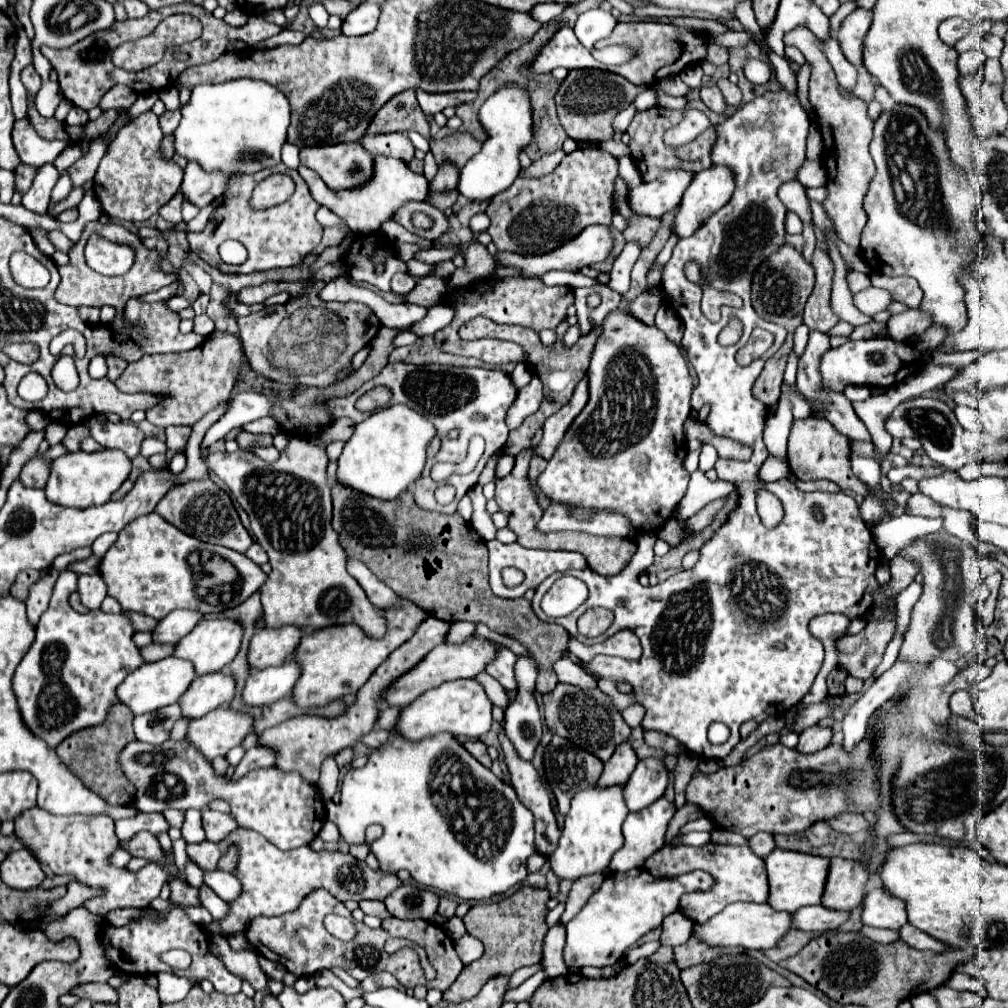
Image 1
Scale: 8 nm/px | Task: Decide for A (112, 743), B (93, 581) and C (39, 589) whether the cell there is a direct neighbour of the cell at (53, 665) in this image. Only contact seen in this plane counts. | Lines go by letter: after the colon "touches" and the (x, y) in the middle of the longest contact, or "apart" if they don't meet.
A: touches (88, 726)
B: touches (77, 582)
C: touches (49, 601)

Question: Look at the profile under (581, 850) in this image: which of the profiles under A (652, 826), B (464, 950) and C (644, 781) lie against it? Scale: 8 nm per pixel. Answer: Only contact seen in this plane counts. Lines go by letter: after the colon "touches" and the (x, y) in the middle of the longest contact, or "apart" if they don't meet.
A: touches (623, 840)
B: apart
C: touches (624, 800)

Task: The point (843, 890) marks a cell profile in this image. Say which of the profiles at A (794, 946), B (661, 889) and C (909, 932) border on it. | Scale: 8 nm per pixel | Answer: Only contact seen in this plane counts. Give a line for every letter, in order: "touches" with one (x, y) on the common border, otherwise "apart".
A: apart
B: apart
C: apart

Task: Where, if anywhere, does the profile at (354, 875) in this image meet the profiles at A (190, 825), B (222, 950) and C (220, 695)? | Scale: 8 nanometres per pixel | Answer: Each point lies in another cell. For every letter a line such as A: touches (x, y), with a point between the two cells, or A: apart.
A: touches (196, 843)
B: touches (218, 935)
C: apart

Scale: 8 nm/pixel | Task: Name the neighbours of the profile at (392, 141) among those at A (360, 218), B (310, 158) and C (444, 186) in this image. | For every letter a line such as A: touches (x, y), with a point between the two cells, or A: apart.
A: touches (392, 157)
B: touches (365, 150)
C: apart

